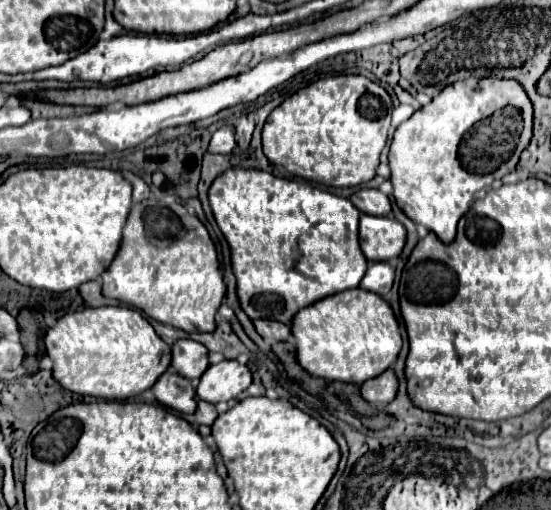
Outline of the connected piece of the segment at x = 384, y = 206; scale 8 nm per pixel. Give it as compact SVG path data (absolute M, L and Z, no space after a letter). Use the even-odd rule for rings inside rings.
M360 189L356 191L350 201L368 215L378 215L378 217L390 217L392 215L392 205L390 199L380 191L380 189Z

